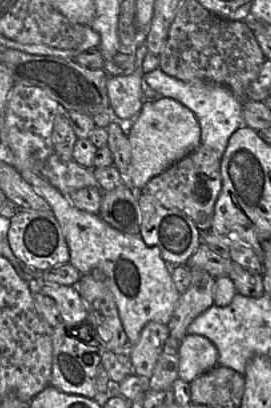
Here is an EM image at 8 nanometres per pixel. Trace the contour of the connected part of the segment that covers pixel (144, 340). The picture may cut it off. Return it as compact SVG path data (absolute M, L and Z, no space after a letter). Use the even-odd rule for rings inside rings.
M151 321L143 327L137 343L131 345L128 349L128 356L131 360L134 374L146 379L152 377L158 357L162 353L169 336L168 325ZM153 334L156 334L159 339L158 345L151 342Z

